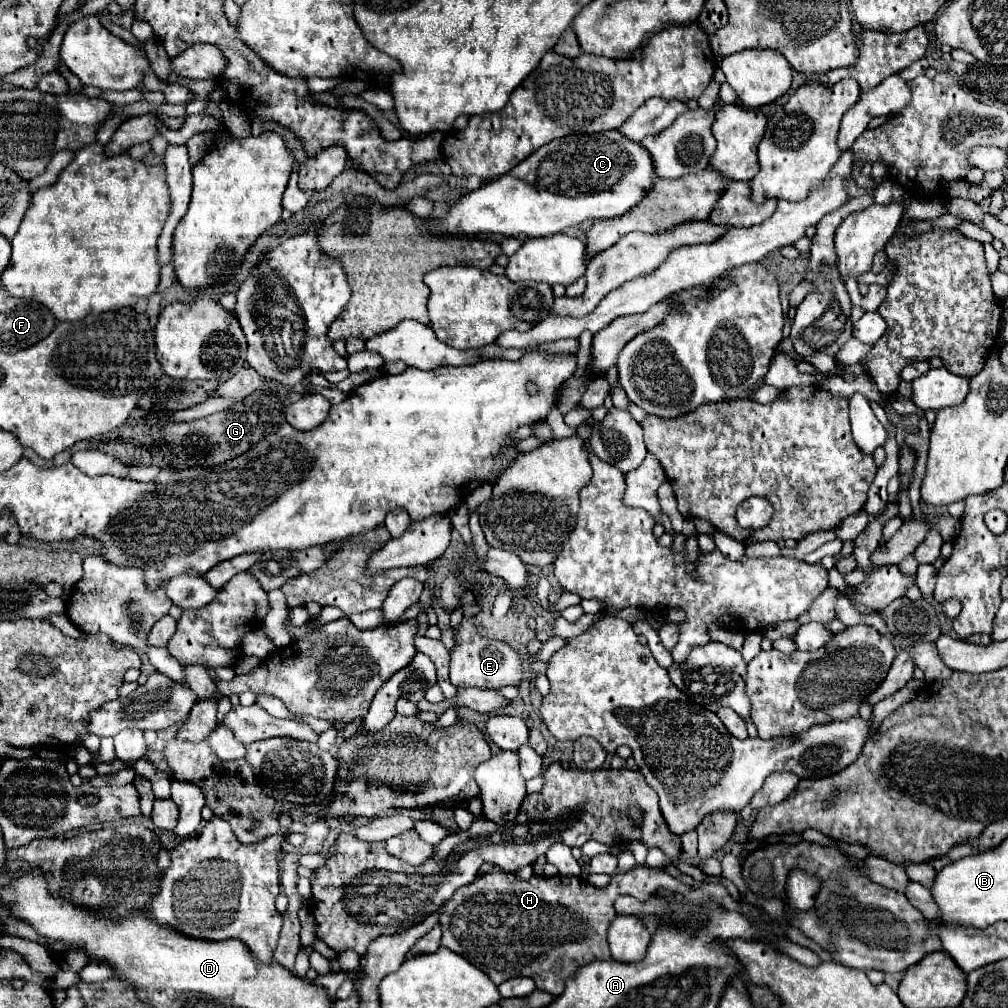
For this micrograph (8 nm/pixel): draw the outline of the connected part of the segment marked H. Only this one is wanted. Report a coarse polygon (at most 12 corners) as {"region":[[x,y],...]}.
{"region":[[493,866],[441,906],[441,946],[495,984],[559,996],[595,958],[615,898],[661,888],[759,914],[723,884],[647,866],[607,888]]}

